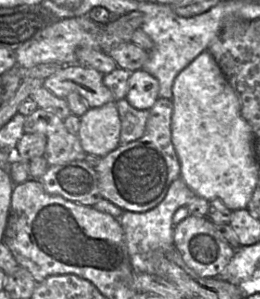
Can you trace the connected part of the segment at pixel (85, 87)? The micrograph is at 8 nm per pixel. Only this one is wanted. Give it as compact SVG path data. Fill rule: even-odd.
M68 64L43 81L52 94L66 98L70 93L80 94L89 108L115 102L110 89L103 82L104 74L83 65Z

